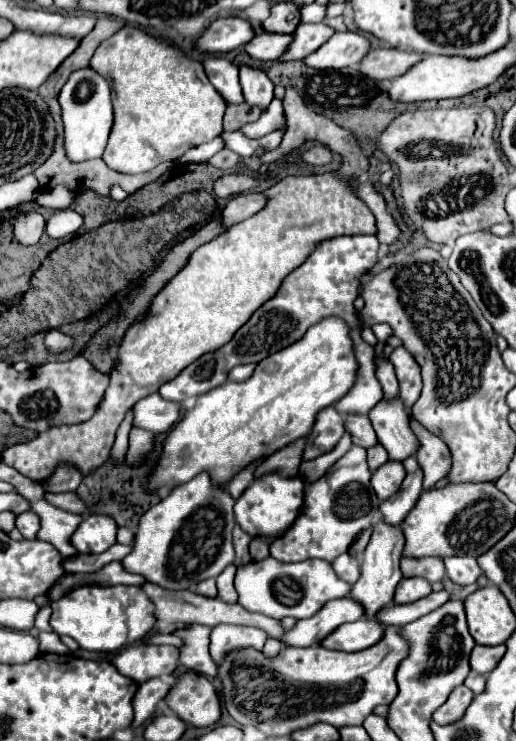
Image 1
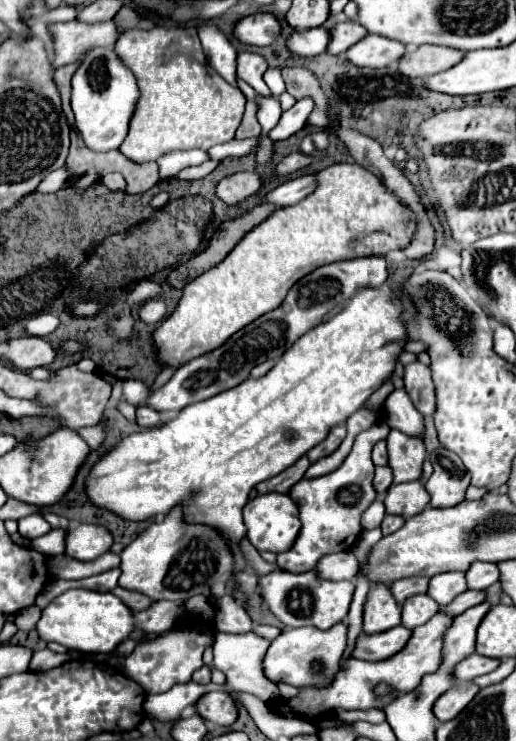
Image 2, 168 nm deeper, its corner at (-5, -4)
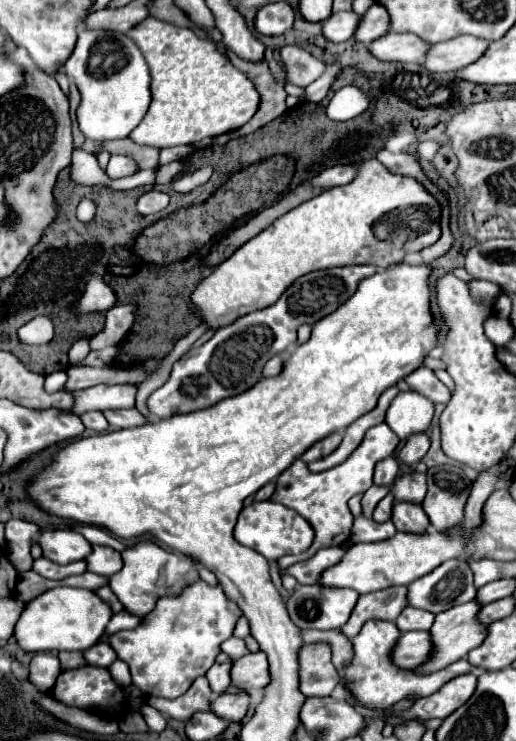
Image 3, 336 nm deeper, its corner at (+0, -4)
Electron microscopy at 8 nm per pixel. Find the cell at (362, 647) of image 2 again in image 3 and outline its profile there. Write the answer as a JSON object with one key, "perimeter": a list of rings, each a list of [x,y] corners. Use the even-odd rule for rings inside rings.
{"perimeter":[[[408,631],[402,633],[392,647],[392,663],[402,669],[414,669],[424,663],[430,655],[430,635],[428,631]]]}

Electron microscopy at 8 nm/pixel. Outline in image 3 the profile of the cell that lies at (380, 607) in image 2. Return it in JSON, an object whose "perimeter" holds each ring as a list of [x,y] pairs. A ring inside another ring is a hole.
{"perimeter":[[[368,619],[364,623],[364,627],[360,629],[360,633],[352,639],[352,643],[354,643],[354,657],[356,659],[344,669],[344,673],[346,673],[346,679],[350,681],[348,687],[354,693],[354,697],[360,703],[364,703],[366,707],[370,707],[370,709],[380,711],[382,707],[398,703],[406,695],[428,697],[428,695],[436,693],[450,679],[472,671],[472,665],[466,659],[460,659],[460,661],[456,661],[456,663],[448,665],[446,669],[440,669],[440,671],[436,671],[432,675],[416,675],[416,673],[400,669],[400,667],[396,669],[388,657],[390,657],[390,647],[396,643],[398,637],[400,637],[400,631],[398,631],[396,623],[382,621],[382,619]]]}

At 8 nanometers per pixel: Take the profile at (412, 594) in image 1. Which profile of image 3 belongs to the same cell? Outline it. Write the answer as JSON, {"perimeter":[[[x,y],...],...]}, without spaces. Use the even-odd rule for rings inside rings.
{"perimeter":[[[406,607],[398,619],[396,619],[396,625],[398,629],[404,633],[404,631],[418,631],[418,629],[430,629],[432,627],[432,621],[434,621],[434,615],[430,611],[422,611],[422,609],[416,609],[416,607]]]}

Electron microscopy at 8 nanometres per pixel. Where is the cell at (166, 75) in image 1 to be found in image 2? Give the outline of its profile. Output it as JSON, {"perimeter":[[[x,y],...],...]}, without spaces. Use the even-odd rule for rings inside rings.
{"perimeter":[[[161,25],[149,31],[129,29],[119,37],[115,51],[135,73],[141,87],[141,99],[131,119],[129,135],[119,147],[125,157],[145,163],[175,149],[207,151],[235,137],[247,97],[239,87],[225,83],[225,79],[209,67],[195,27]]]}

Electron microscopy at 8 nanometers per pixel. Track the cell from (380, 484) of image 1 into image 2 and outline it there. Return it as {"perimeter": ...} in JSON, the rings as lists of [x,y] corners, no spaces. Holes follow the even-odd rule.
{"perimeter":[[[421,481],[391,485],[383,503],[389,515],[399,515],[403,519],[409,519],[421,513],[429,505],[429,493],[425,491]]]}

